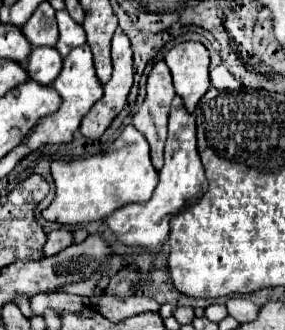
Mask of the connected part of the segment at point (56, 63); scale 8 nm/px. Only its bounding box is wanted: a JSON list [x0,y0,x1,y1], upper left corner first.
[26,47,62,85]

